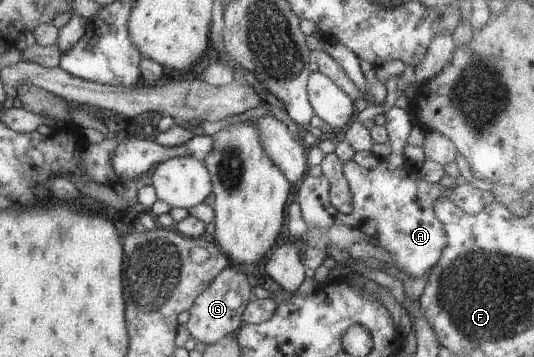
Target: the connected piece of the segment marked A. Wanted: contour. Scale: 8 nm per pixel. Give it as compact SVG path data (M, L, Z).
M393 106L383 113L383 117L385 117L383 127L387 133L387 143L391 145L391 153L387 157L379 158L372 169L359 167L351 160L342 163L343 176L351 191L349 213L311 213L311 199L309 199L311 175L307 175L303 181L299 182L299 188L292 201L299 205L301 219L307 225L307 229L311 225L315 229L333 227L333 225L345 225L358 229L365 221L373 220L376 224L374 235L377 239L376 247L384 251L385 260L397 270L398 274L417 279L435 264L441 256L441 251L447 245L441 223L433 215L433 201L443 197L443 199L449 199L464 213L477 214L484 207L481 200L482 191L473 188L467 182L447 189L421 179L418 169L408 165L402 154L402 150L407 145L409 127L413 127L410 123L410 115L403 109Z

